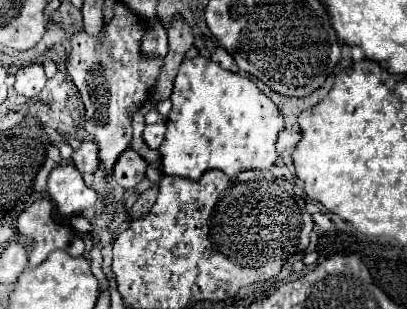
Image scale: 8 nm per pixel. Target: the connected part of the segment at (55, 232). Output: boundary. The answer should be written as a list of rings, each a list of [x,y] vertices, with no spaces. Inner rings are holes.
[[[39,198],[17,220],[17,232],[33,240],[29,266],[39,266],[53,250],[65,250],[71,256],[81,256],[85,250],[83,238],[69,226],[57,224],[51,212],[53,204],[47,198]]]

